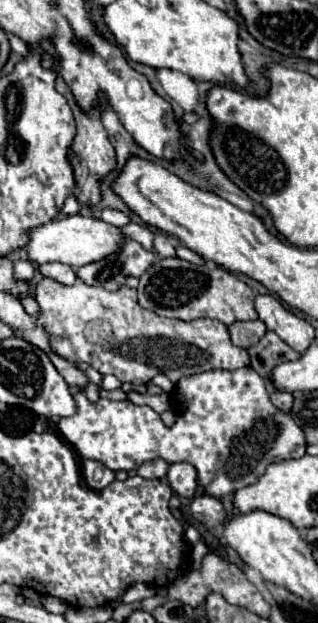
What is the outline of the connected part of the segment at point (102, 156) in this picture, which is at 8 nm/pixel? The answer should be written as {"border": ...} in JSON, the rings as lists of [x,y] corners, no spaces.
{"border":[[[62,78],[56,80],[56,90],[68,100],[68,104],[70,104],[70,108],[74,112],[74,120],[76,120],[76,136],[74,136],[74,142],[72,142],[72,146],[68,150],[68,162],[72,166],[74,180],[76,180],[76,198],[78,198],[78,202],[82,206],[84,204],[86,206],[90,206],[90,204],[96,206],[102,200],[102,190],[100,190],[100,180],[96,180],[94,176],[104,178],[104,176],[108,176],[110,172],[116,170],[116,152],[114,152],[114,146],[108,140],[108,134],[106,134],[106,130],[104,130],[104,126],[100,122],[100,112],[98,110],[92,110],[90,114],[84,114],[78,108],[70,88],[66,86],[66,82]]]}

